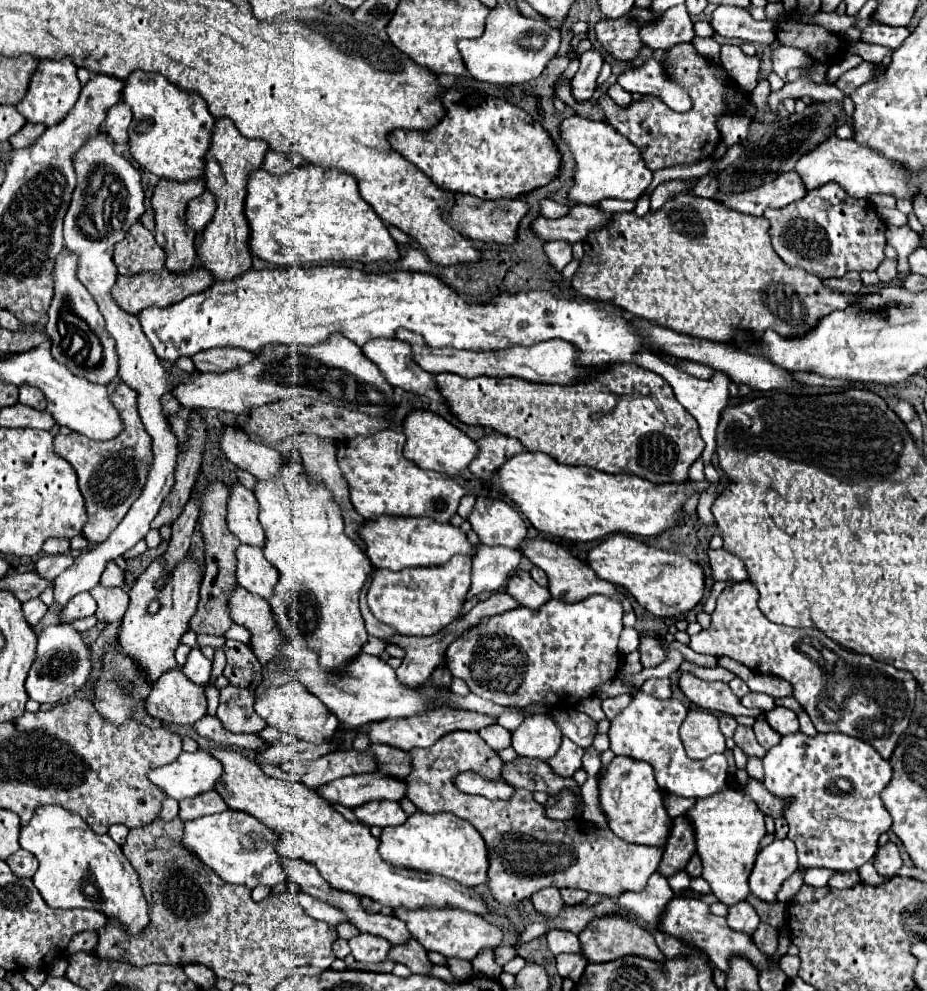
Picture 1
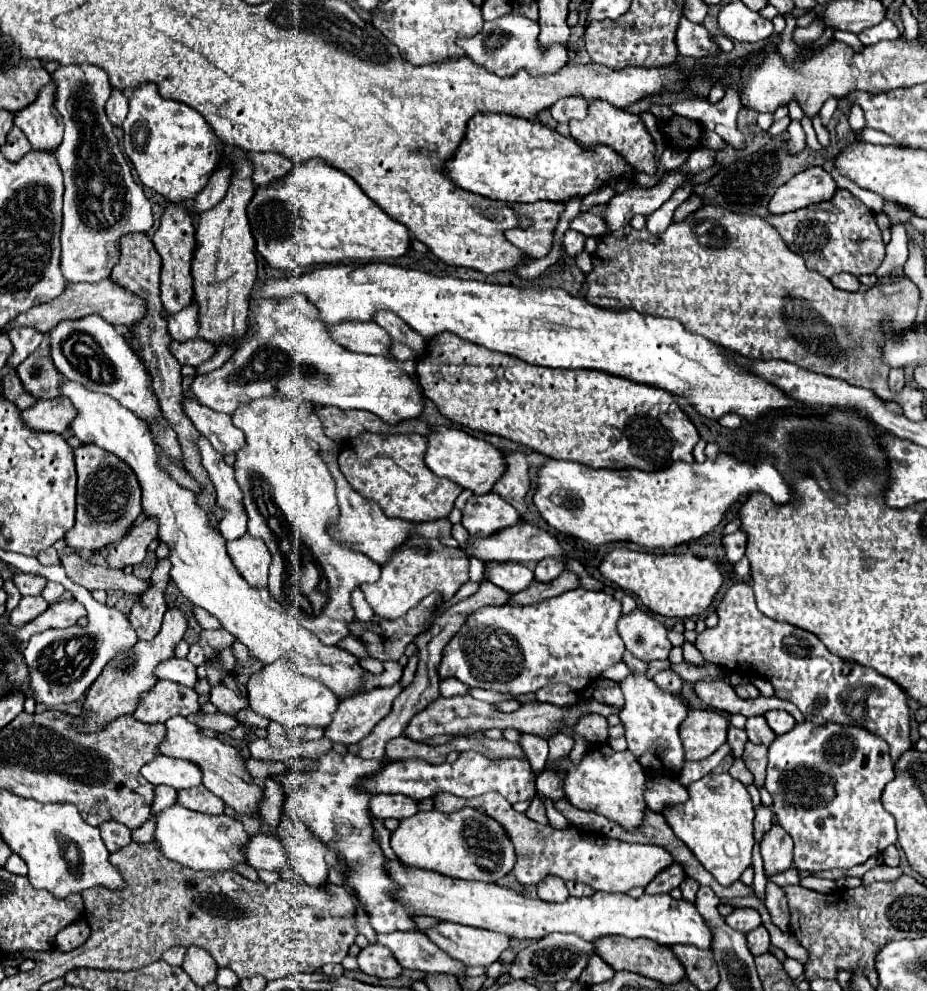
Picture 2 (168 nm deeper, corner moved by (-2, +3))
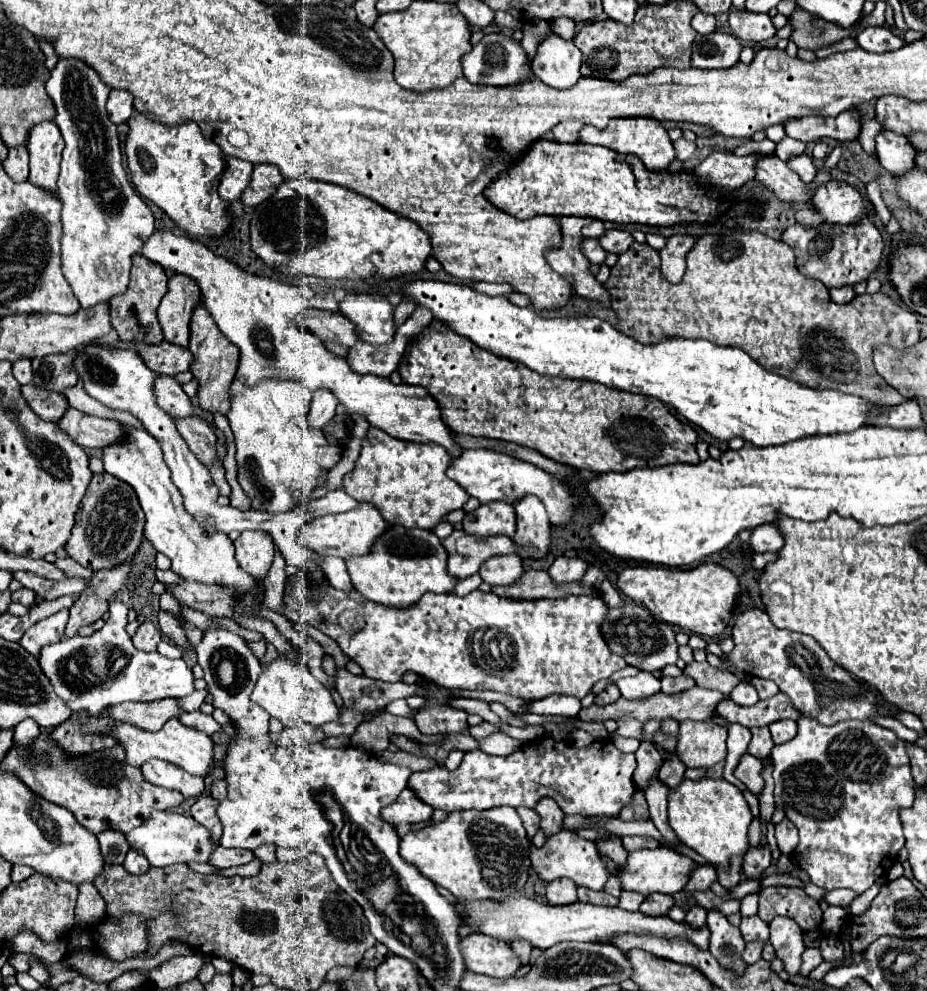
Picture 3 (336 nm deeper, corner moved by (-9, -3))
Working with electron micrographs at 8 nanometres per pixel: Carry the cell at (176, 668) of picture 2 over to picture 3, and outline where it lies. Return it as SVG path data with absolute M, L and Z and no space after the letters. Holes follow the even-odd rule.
M109 601L109 621L91 637L63 639L41 649L39 665L49 677L55 693L67 701L71 711L97 715L107 707L125 701L157 701L167 697L185 697L193 693L193 673L183 659L169 659L155 653L139 653L125 633L129 607L123 601Z

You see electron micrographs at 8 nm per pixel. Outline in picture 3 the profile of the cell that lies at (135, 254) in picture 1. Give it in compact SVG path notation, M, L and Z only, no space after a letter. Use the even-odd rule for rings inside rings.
M141 255L133 257L133 267L131 267L131 281L129 289L113 297L109 301L109 311L111 311L111 325L119 333L121 339L125 341L143 341L151 345L163 343L163 333L159 331L159 321L157 321L157 307L167 293L167 275L159 265L153 265L153 261L147 261Z

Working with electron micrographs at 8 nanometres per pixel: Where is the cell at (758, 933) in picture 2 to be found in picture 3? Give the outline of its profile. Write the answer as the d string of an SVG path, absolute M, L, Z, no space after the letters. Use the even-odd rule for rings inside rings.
M759 941L747 943L747 945L745 945L745 951L743 951L743 955L741 955L741 959L743 959L747 965L755 963L755 961L761 959L761 949L763 949L763 943L759 943Z

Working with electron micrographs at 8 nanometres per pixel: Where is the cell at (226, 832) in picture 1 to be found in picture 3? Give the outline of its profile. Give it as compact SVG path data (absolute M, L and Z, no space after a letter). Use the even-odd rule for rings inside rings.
M153 811L151 817L141 827L125 833L125 837L129 847L143 853L143 857L149 861L151 867L167 867L173 863L189 863L189 861L207 863L211 849L215 849L203 825L199 825L193 817L173 811Z

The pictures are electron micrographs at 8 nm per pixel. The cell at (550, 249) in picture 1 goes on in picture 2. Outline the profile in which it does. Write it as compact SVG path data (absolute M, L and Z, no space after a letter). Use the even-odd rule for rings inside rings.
M568 229L568 231L564 233L562 245L564 245L566 253L568 253L570 257L574 257L574 255L578 255L578 253L584 249L584 239L586 239L586 235L580 235L578 231Z

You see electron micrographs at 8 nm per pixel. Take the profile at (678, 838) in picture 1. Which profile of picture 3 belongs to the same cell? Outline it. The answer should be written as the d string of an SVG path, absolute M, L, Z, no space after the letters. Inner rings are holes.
M655 893L655 895L649 895L647 901L641 903L639 911L641 911L643 915L649 915L649 917L661 917L661 915L667 915L667 911L669 911L671 907L673 907L673 897Z

